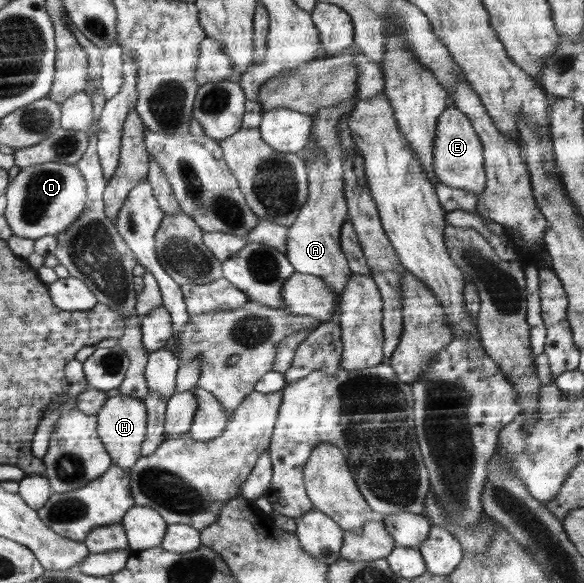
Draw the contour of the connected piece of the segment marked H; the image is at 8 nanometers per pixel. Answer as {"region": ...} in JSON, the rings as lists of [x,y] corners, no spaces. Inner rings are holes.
{"region":[[[111,393],[96,415],[99,421],[99,435],[105,449],[112,456],[112,465],[130,468],[139,461],[141,447],[147,441],[148,410],[144,400],[137,396]]]}

